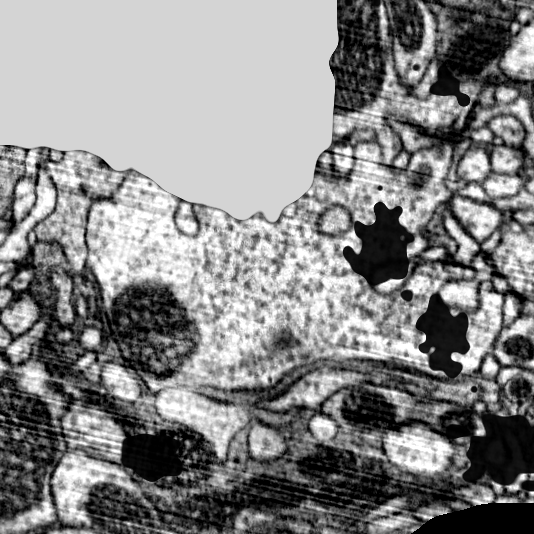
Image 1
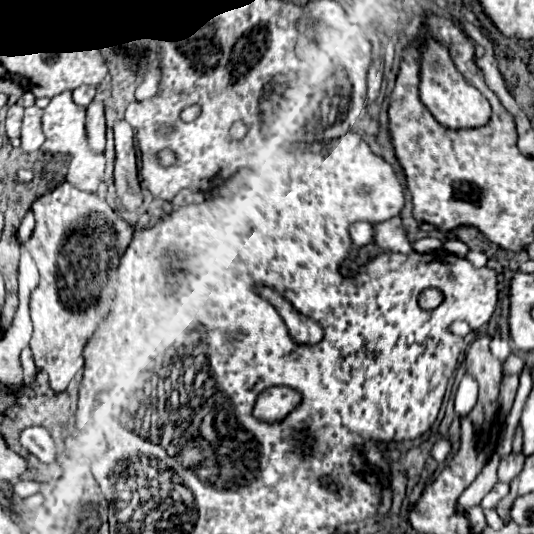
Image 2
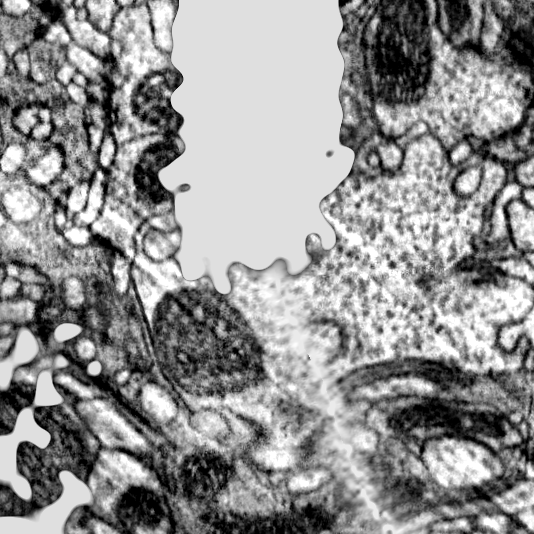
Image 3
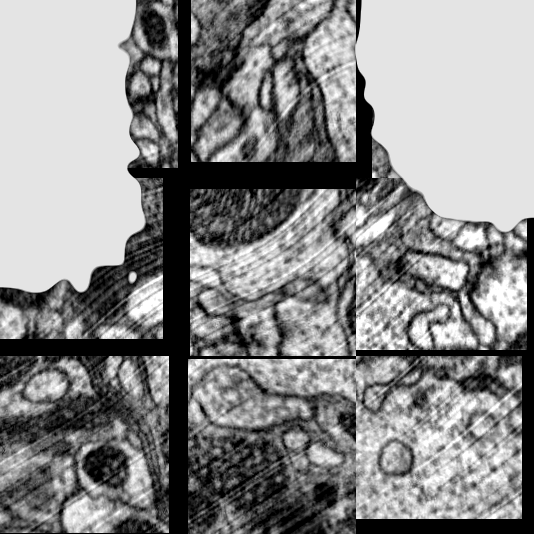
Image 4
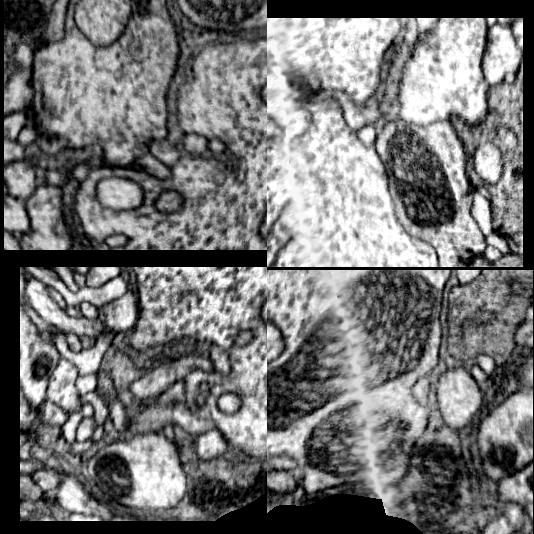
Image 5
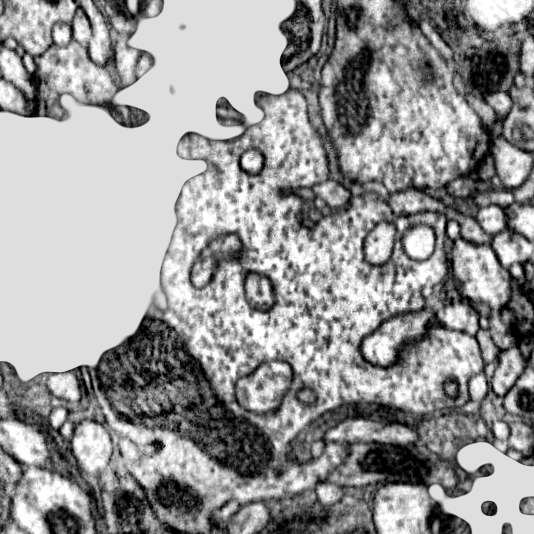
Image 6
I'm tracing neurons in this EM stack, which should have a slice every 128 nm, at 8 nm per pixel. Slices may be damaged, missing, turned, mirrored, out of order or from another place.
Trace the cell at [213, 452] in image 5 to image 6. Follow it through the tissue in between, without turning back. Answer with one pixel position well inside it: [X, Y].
[328, 494]

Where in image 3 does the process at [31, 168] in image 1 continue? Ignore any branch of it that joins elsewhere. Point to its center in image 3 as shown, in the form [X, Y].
[77, 198]

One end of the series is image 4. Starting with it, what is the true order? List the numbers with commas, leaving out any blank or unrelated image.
4, 1, 3, 6, 5, 2

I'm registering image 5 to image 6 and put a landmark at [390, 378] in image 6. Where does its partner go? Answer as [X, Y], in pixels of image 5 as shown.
[167, 322]

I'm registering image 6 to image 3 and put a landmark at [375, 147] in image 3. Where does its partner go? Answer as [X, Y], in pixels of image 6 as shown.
[320, 192]

